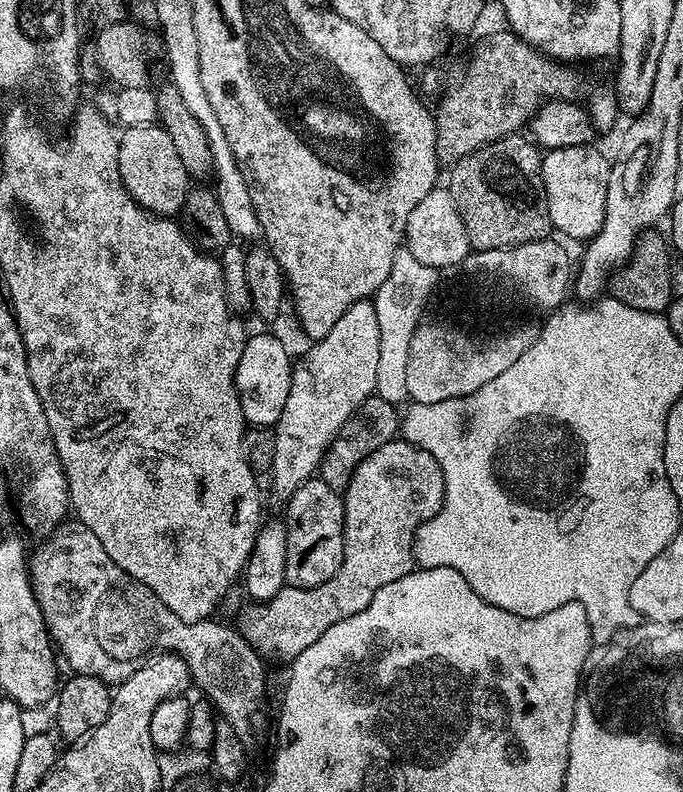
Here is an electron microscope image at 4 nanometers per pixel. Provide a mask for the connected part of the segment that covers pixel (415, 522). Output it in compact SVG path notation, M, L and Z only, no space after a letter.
M397 438L388 444L378 446L378 450L374 450L374 454L370 454L360 463L358 470L354 470L354 474L350 478L348 489L342 495L344 497L344 557L342 558L342 566L338 566L334 578L322 582L322 586L314 586L313 588L285 586L278 590L278 594L274 598L263 602L249 603L249 608L240 616L241 625L239 624L239 627L245 637L253 638L252 636L256 636L257 640L254 640L254 642L259 649L280 648L282 655L288 656L287 658L295 658L298 654L302 654L302 650L307 650L309 646L314 646L314 642L318 642L318 638L322 638L322 634L326 634L326 630L330 630L330 626L343 622L346 618L354 618L354 614L358 614L358 610L366 610L366 606L370 606L374 594L378 594L378 590L382 590L382 586L390 586L390 582L398 582L398 578L410 574L417 567L416 555L412 549L416 545L416 531L420 529L421 524L426 523L426 521L438 514L438 510L444 501L444 479L438 462L434 462L434 454L414 446L406 439Z

